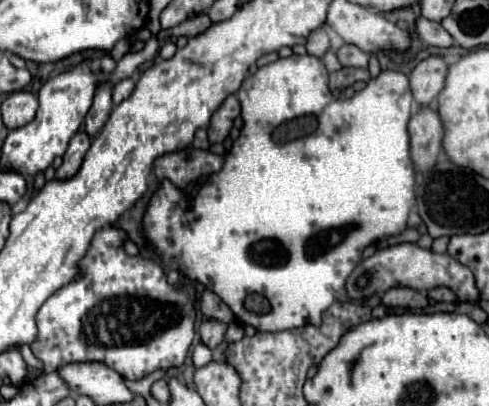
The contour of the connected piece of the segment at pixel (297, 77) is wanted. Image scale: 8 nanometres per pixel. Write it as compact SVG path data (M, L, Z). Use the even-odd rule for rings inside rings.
M291 55L287 59L277 59L257 69L257 73L249 75L243 81L241 89L237 91L237 97L241 101L243 129L239 139L227 151L223 169L213 175L213 193L211 193L211 183L201 186L189 209L187 197L179 189L163 181L159 191L153 195L143 217L145 235L155 245L155 249L163 255L163 259L171 263L171 267L185 273L189 279L195 279L209 289L215 289L215 293L219 293L219 297L231 307L235 317L245 325L253 325L257 331L285 331L285 329L295 329L303 325L315 325L315 327L321 325L323 311L331 307L331 303L335 301L335 295L345 287L345 281L351 275L351 271L357 267L363 249L379 241L381 237L403 233L407 229L409 211L415 203L415 167L413 167L413 159L409 151L409 133L407 133L413 95L411 95L407 75L403 75L401 71L381 71L375 79L367 83L363 91L355 93L353 99L345 99L345 101L333 99L327 83L329 83L329 77L327 77L325 65L321 63L321 59L311 55ZM247 293L263 293L271 303L271 311L265 315L247 311L243 305Z

